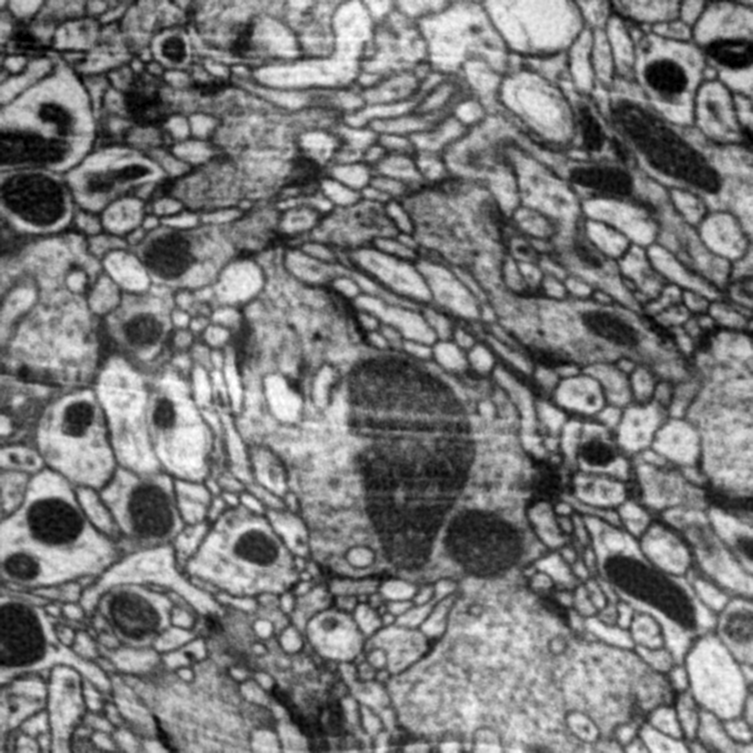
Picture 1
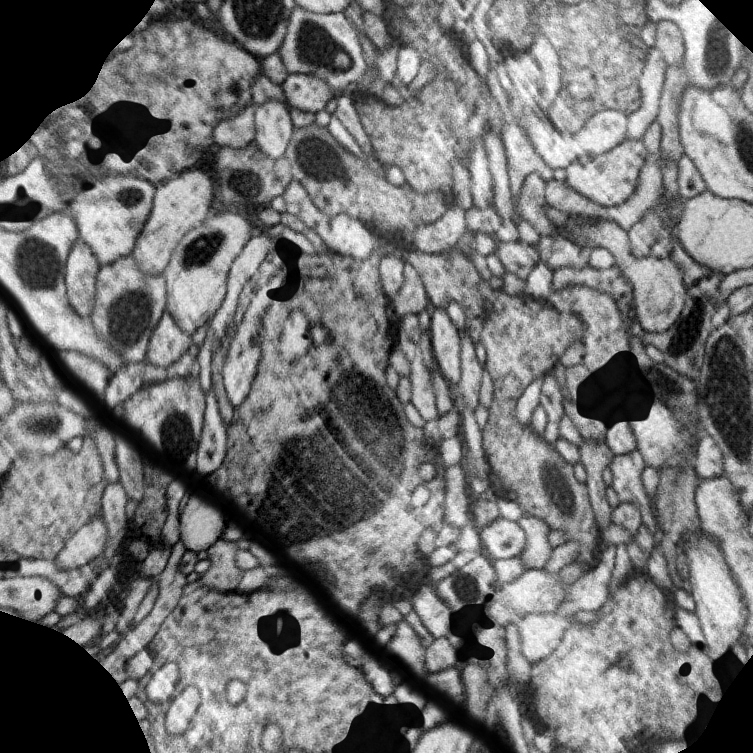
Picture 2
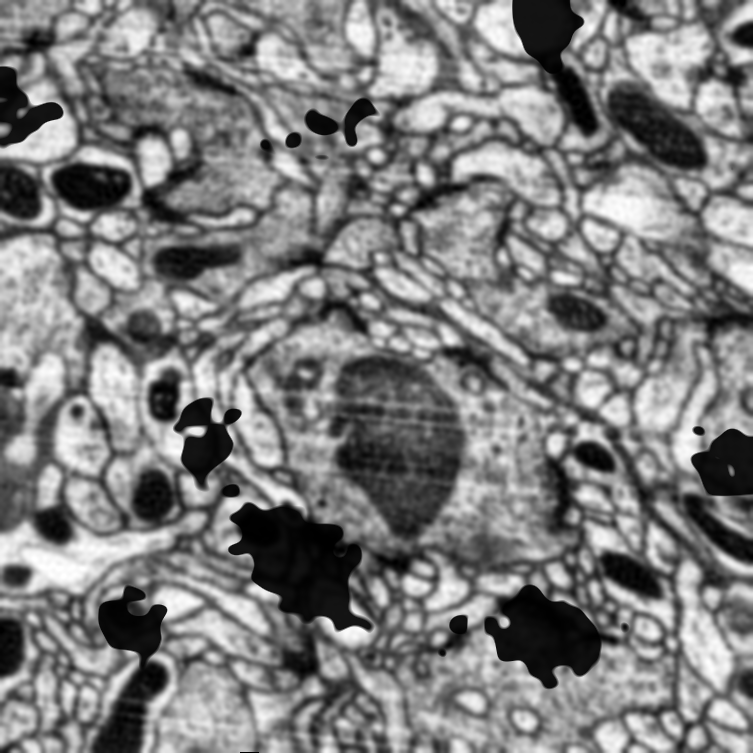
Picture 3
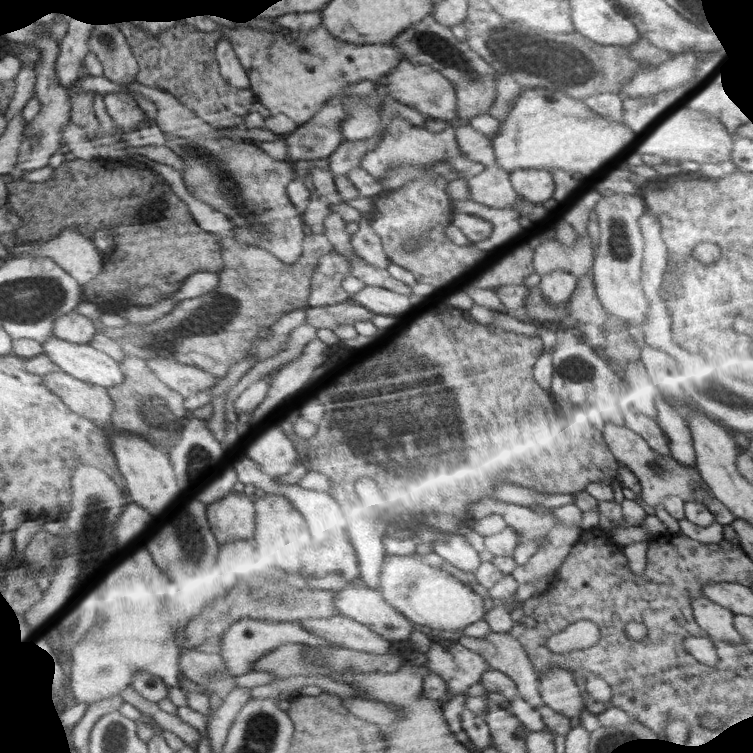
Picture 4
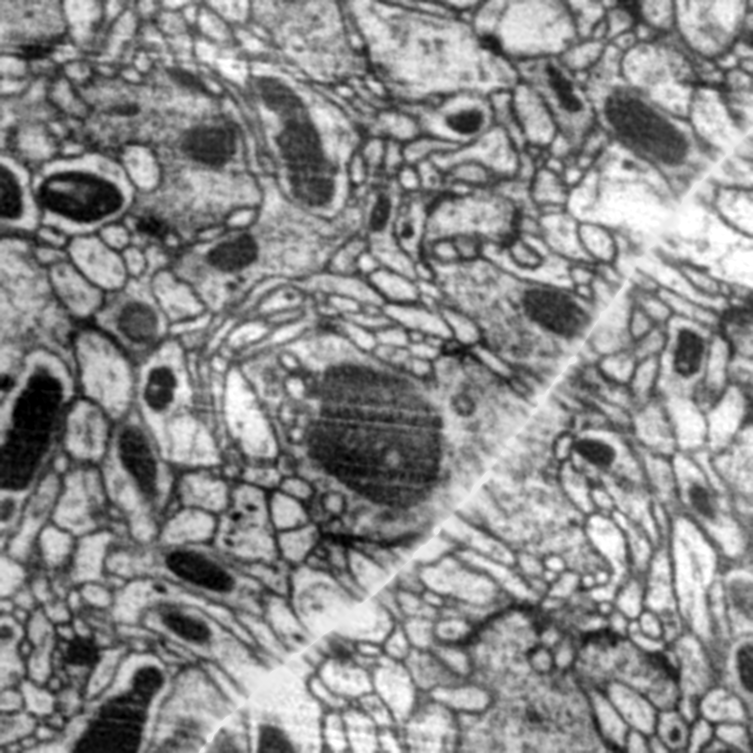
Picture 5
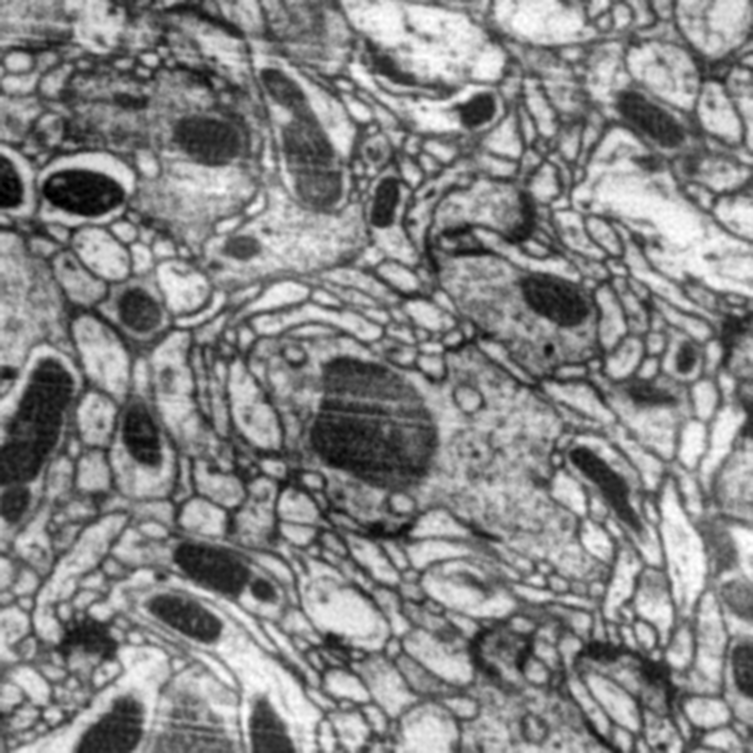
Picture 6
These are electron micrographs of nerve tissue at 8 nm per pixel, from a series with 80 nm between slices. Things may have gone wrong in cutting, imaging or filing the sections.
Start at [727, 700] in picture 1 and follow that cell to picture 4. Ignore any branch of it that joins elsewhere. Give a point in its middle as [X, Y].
[716, 452]

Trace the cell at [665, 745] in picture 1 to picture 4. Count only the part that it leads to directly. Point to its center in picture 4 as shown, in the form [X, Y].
[741, 599]

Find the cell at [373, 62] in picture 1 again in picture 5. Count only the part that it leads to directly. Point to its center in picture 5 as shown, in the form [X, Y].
[414, 54]

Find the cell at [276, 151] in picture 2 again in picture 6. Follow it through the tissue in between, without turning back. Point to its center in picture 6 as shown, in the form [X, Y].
[108, 258]

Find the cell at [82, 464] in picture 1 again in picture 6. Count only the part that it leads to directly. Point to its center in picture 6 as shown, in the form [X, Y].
[96, 415]

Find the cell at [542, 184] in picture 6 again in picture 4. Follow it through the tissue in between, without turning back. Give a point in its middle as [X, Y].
[474, 145]

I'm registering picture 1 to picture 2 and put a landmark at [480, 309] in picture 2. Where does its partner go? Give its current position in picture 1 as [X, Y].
[398, 222]

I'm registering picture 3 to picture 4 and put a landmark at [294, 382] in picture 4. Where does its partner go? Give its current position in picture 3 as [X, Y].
[285, 332]

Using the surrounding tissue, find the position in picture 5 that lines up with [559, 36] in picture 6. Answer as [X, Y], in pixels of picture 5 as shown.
[553, 42]

